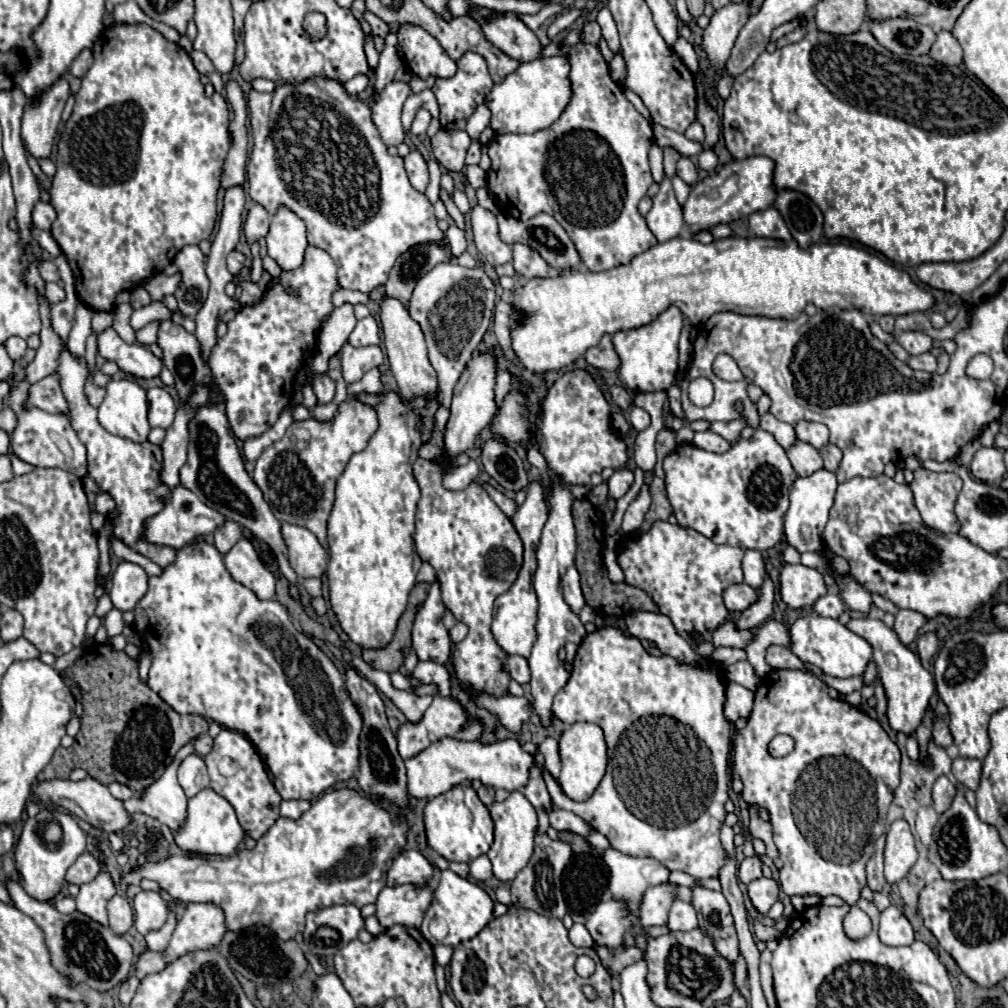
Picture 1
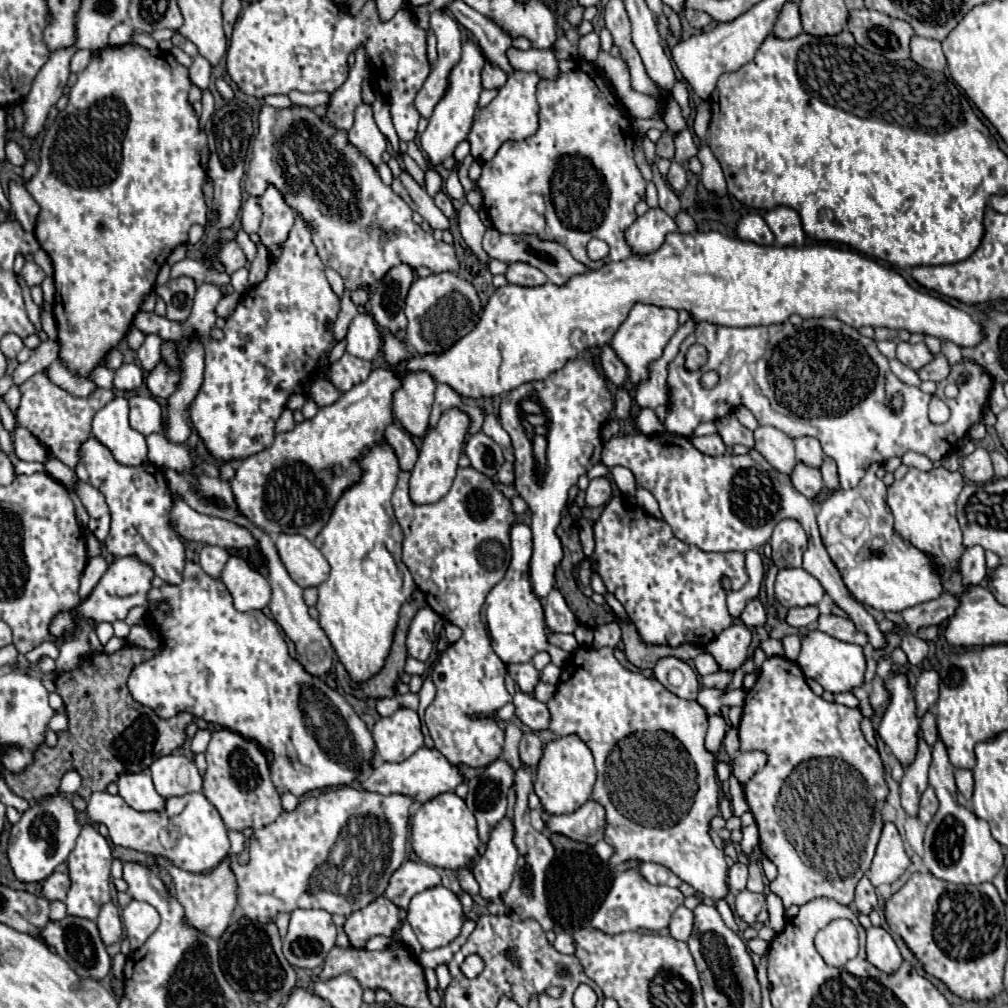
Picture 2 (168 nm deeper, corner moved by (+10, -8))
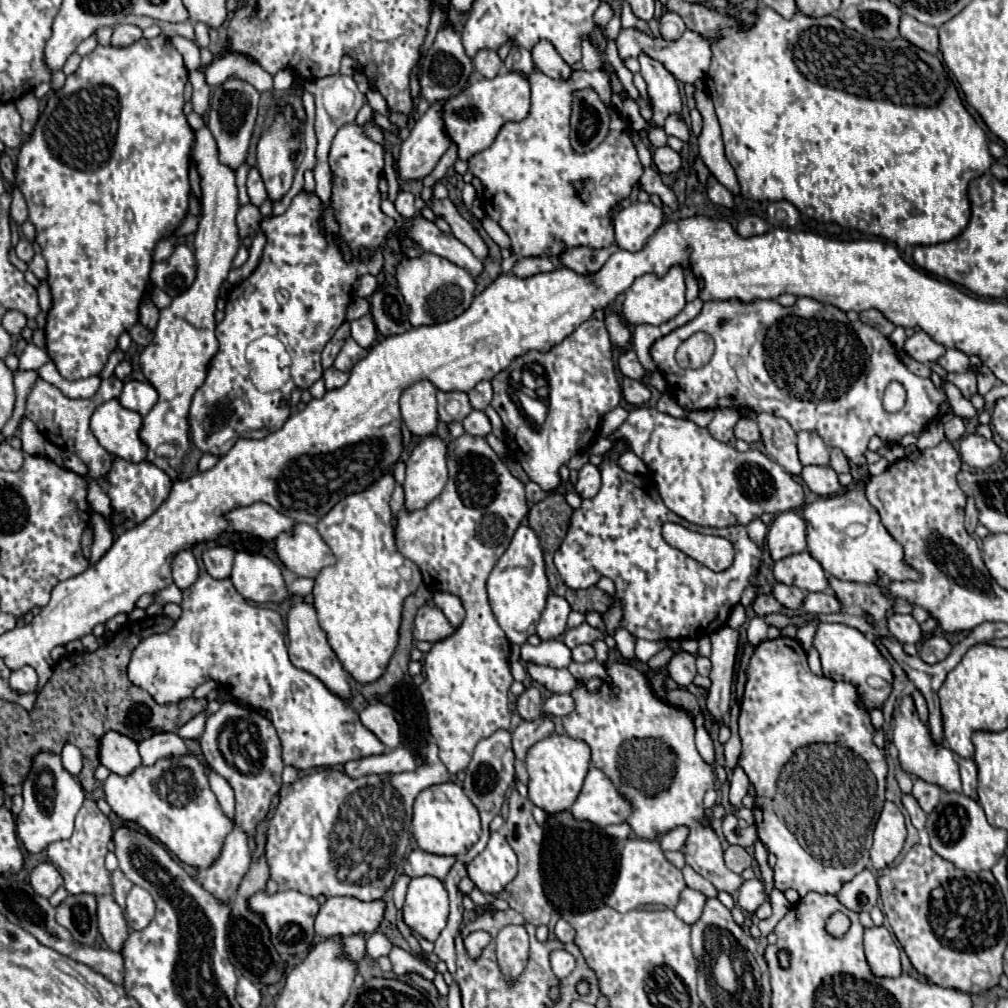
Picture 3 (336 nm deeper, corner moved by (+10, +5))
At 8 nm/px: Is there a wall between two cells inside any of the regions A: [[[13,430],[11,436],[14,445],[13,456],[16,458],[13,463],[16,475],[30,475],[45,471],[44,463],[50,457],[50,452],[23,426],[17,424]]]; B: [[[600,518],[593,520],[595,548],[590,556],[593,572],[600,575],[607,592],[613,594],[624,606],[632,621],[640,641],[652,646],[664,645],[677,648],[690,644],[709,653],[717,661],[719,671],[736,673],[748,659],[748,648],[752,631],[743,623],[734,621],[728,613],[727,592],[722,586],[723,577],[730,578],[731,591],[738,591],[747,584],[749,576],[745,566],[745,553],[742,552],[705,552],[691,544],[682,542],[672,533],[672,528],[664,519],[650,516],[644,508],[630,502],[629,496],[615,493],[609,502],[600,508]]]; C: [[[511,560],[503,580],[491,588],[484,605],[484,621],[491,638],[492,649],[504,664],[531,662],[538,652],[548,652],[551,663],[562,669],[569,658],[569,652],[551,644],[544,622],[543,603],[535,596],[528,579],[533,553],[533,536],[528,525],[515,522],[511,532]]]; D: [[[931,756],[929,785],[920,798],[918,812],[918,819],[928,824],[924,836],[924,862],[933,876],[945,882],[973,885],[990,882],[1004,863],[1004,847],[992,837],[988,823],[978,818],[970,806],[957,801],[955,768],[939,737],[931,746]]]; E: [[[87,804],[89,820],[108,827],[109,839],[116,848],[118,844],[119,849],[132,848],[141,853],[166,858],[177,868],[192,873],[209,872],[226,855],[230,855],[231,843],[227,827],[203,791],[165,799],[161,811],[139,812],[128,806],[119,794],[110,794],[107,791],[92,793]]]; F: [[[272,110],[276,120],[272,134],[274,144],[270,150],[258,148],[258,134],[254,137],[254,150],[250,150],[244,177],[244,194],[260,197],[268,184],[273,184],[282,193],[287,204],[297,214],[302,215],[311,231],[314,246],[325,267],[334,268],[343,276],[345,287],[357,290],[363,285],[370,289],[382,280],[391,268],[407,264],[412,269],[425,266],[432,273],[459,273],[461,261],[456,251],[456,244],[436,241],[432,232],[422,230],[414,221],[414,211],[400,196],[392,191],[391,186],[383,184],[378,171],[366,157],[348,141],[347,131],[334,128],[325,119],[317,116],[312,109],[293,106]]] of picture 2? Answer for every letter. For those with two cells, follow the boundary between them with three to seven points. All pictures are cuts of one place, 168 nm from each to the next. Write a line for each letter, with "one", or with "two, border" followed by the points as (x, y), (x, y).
A: two, border (16, 459), (35, 460), (43, 463)
B: two, border (734, 622), (717, 635), (701, 649)
C: one
D: two, border (928, 785), (934, 790), (938, 800), (937, 809), (928, 824)
E: one
F: one

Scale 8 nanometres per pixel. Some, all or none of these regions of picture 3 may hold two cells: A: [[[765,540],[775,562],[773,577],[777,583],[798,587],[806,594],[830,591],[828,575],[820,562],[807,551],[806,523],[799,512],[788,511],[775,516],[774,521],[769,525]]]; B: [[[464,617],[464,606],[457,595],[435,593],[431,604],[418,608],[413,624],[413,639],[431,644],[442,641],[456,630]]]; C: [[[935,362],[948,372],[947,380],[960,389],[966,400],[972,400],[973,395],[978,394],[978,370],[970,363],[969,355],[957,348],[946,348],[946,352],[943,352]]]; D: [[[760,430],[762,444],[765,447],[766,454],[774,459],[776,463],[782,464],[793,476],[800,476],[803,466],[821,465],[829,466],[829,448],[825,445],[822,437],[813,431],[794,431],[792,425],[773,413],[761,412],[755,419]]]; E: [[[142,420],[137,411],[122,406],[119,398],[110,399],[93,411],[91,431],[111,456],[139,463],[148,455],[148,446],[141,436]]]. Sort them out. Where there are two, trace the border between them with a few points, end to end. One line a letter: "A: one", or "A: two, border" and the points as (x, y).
A: two, border (806, 550), (789, 554), (775, 562)
B: two, border (432, 602), (444, 616), (454, 630)
C: two, border (948, 372), (963, 371), (969, 368), (976, 373)
D: two, border (797, 432), (796, 448), (802, 466)
E: one

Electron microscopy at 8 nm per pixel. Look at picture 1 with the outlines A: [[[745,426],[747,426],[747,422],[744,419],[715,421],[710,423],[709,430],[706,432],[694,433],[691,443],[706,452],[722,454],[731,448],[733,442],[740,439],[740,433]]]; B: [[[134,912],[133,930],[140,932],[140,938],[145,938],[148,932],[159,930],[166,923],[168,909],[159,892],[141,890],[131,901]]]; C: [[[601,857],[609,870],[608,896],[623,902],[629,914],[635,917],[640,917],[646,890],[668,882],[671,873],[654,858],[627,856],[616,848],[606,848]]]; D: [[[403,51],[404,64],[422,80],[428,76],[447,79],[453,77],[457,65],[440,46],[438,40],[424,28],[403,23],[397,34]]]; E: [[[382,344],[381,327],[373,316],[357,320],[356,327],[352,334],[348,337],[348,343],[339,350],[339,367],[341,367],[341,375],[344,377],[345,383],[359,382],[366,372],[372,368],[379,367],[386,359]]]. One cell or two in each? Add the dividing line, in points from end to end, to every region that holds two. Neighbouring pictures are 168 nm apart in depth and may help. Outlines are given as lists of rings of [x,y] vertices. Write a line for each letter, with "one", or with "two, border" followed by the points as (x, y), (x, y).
A: two, border (709, 430), (721, 435), (730, 445)
B: one
C: one
D: one
E: two, border (348, 343), (356, 346), (379, 345)

